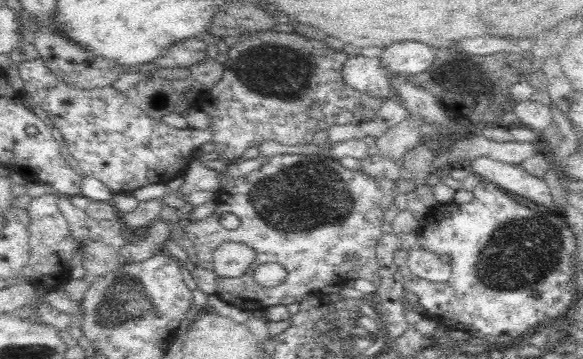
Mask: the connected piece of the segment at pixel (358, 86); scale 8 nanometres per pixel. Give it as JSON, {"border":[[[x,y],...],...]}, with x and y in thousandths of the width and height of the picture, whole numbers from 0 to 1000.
{"border":[[[600,153],[588,175],[587,203],[590,231],[617,259],[664,273],[671,242],[669,214],[652,181],[652,159]]]}

